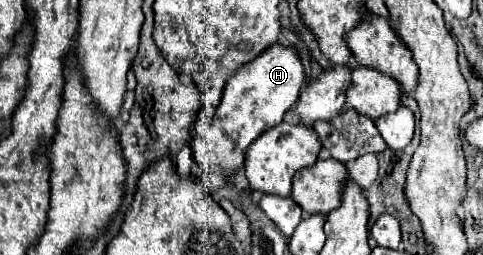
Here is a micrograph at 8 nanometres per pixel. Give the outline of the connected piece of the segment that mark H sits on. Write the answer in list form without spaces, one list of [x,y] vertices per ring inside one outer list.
[[[273,44],[267,52],[261,52],[255,60],[241,66],[225,84],[221,104],[215,110],[211,126],[205,130],[205,136],[197,134],[193,138],[193,156],[199,166],[207,164],[207,154],[213,152],[215,162],[223,168],[223,174],[237,172],[243,166],[247,148],[271,126],[281,124],[283,114],[299,100],[301,88],[305,84],[305,68],[301,54],[293,46]]]

